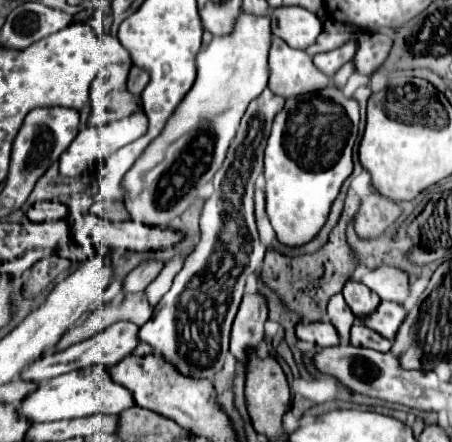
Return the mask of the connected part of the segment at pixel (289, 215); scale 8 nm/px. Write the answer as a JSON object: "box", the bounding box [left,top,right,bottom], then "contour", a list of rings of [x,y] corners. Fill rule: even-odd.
{"box":[264,83,360,245],"contour":[[[330,83],[326,89],[314,93],[304,93],[286,99],[284,109],[276,115],[268,145],[264,151],[264,170],[266,179],[266,213],[276,231],[276,237],[284,245],[302,245],[310,241],[326,223],[330,205],[336,199],[344,179],[352,173],[352,147],[358,135],[360,105],[354,97],[346,97],[342,89]]]}

